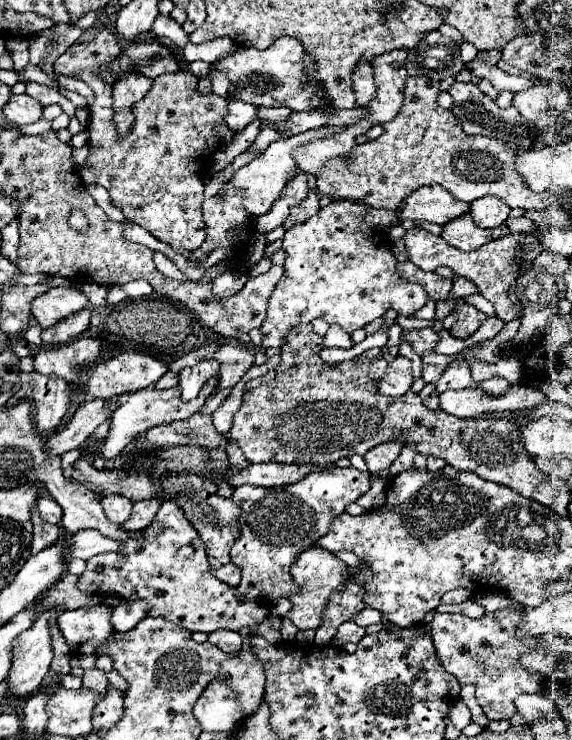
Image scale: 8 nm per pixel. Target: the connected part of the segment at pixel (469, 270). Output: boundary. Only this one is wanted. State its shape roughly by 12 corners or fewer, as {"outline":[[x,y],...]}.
{"outline":[[418,227],[406,231],[408,259],[422,271],[446,265],[470,279],[502,321],[516,319],[512,283],[542,253],[520,233],[476,251]]}

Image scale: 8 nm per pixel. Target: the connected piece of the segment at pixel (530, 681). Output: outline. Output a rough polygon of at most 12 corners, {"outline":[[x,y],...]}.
{"outline":[[522,611],[436,613],[438,661],[476,687],[484,715],[510,719],[546,683],[518,657]]}

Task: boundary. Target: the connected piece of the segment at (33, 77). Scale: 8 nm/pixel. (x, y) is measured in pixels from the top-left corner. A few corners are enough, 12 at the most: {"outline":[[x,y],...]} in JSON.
{"outline":[[26,65],[20,81],[38,81],[56,87],[38,67]]}

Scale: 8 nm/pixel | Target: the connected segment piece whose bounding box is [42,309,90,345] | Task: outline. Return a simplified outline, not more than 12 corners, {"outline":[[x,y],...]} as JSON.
{"outline":[[90,309],[42,331],[42,345],[64,345],[90,323]]}

